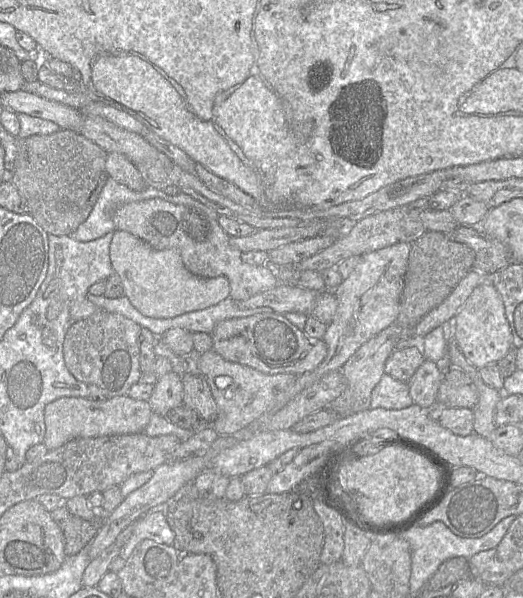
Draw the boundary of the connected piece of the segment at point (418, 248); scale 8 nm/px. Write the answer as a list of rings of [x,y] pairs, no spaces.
[[[427,231],[411,244],[404,288],[400,297],[397,324],[411,329],[432,309],[440,305],[455,286],[473,268],[474,252],[463,243],[452,240],[447,234]]]

